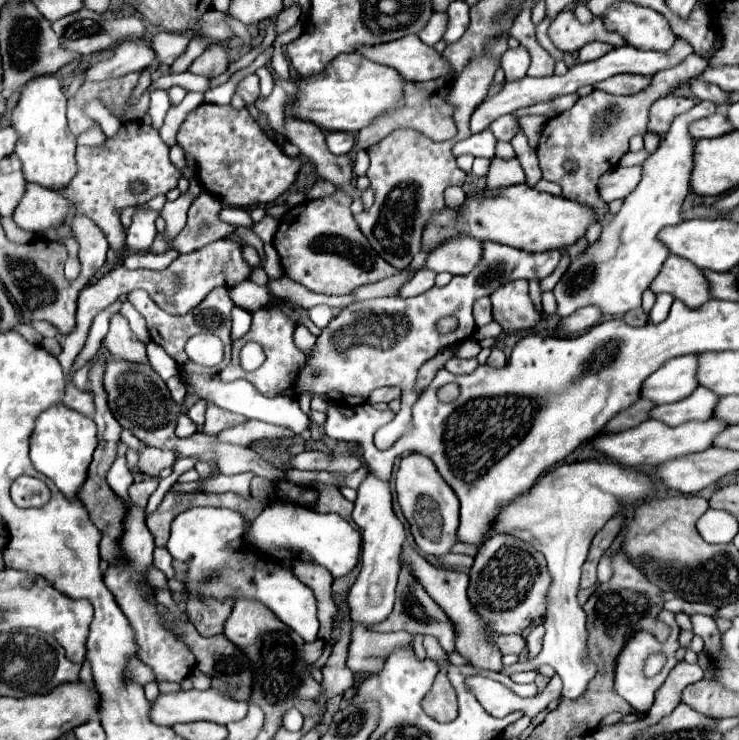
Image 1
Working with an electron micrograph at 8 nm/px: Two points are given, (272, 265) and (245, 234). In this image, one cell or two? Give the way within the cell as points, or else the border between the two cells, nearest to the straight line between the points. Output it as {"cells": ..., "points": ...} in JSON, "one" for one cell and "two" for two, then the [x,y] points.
{"cells":"two","points":[[263,267],[265,266],[265,262],[267,260],[267,256],[264,250],[265,243]]}

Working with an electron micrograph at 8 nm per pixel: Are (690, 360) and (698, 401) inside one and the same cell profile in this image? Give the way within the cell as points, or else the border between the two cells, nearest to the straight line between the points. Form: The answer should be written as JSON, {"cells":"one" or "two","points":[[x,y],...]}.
{"cells":"two","points":[[656,405],[663,405],[683,400],[683,398],[687,398],[687,396],[690,396],[698,388],[698,385]]}

